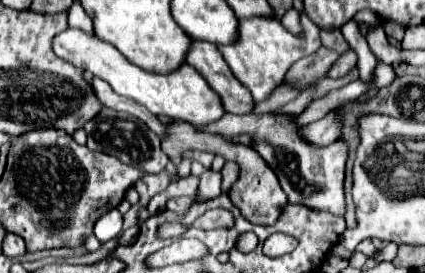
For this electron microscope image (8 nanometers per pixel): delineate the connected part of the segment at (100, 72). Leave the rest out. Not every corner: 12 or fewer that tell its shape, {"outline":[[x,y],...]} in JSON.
{"outline":[[67,29],[57,57],[153,115],[205,127],[225,115],[191,65],[153,75],[111,43]]}

